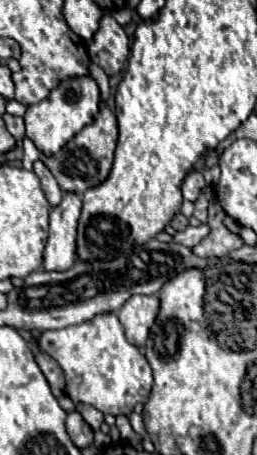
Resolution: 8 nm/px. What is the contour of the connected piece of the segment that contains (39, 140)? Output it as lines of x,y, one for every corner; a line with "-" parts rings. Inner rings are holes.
78,75
78,77
68,77
62,79
50,95
26,109
24,121
26,121
26,137
34,141
34,145
44,153
44,155
54,155
60,147
64,147
82,127
90,125
96,121
98,111
100,111
100,89
96,79
90,75

